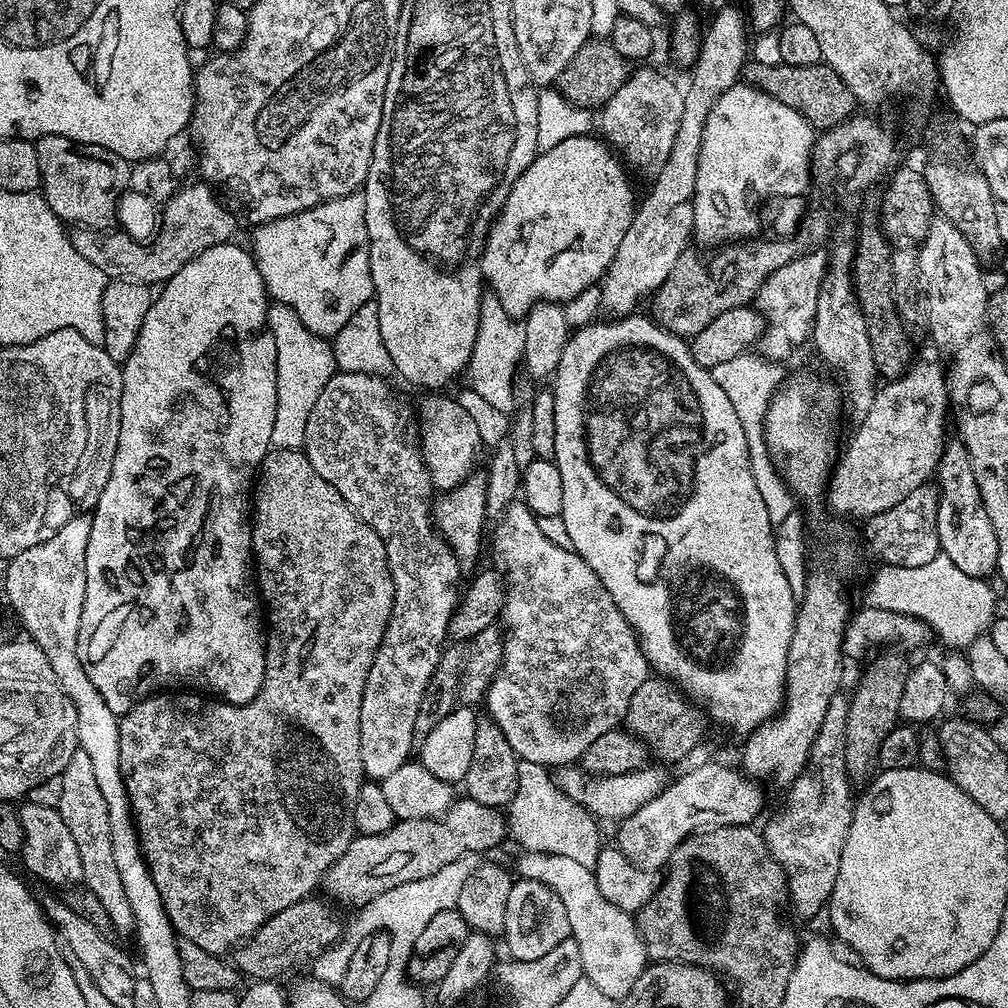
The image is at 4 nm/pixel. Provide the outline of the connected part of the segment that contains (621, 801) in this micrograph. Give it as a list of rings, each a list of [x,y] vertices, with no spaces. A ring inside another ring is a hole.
[[[562,764],[555,769],[554,777],[557,788],[567,798],[580,803],[586,810],[594,815],[596,820],[605,822],[613,820],[619,822],[625,820],[634,810],[646,806],[650,798],[654,798],[669,783],[670,776],[663,772],[665,769],[645,766],[628,774],[614,774],[613,776],[589,776],[583,767],[576,764]]]

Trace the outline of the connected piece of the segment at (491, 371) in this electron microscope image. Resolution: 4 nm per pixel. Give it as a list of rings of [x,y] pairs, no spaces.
[[[490,290],[480,299],[478,338],[474,338],[474,350],[466,369],[468,384],[480,400],[485,400],[496,412],[511,413],[516,407],[512,386],[524,351],[524,326],[517,317],[506,312],[502,302]]]

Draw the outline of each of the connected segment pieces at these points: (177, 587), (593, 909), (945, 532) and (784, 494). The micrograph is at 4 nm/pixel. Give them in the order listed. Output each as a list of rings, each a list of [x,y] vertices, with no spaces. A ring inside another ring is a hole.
[[[247,247],[234,249],[232,256],[216,255],[220,254],[205,254],[178,270],[174,278],[164,281],[158,298],[153,299],[150,310],[146,310],[142,330],[138,330],[138,342],[122,364],[124,389],[120,395],[120,429],[116,432],[112,469],[96,500],[96,509],[90,512],[92,525],[90,542],[86,542],[86,598],[82,602],[82,622],[78,626],[78,658],[82,658],[90,682],[94,682],[98,694],[102,694],[106,706],[114,710],[117,718],[126,715],[147,696],[175,688],[203,690],[225,704],[248,704],[258,694],[264,677],[266,624],[254,583],[249,493],[254,488],[257,466],[272,448],[270,430],[274,430],[276,413],[276,351],[272,333],[266,327],[270,297]]]
[[[527,851],[521,856],[515,871],[520,871],[519,875],[523,879],[537,880],[550,886],[550,890],[562,898],[562,906],[566,906],[566,918],[570,918],[571,936],[576,939],[578,950],[582,952],[586,979],[594,982],[594,986],[598,986],[606,998],[617,1002],[623,1000],[650,963],[633,913],[618,910],[618,906],[606,902],[606,898],[602,898],[602,890],[598,890],[595,871],[573,859],[559,854]]]
[[[959,438],[949,439],[945,443],[940,464],[936,467],[934,484],[940,494],[938,542],[941,553],[950,558],[963,573],[976,579],[989,577],[996,572],[998,538],[994,534],[994,526],[990,526],[982,494],[978,494],[978,482],[970,466],[970,454]]]
[[[746,351],[725,363],[719,363],[710,370],[714,382],[722,386],[722,391],[726,393],[726,398],[730,398],[734,410],[738,413],[738,419],[742,421],[742,431],[746,433],[750,454],[750,470],[754,470],[754,483],[758,485],[760,497],[766,505],[766,514],[770,514],[770,522],[773,526],[785,521],[790,513],[798,508],[796,497],[788,491],[787,484],[784,483],[779,470],[776,469],[776,464],[772,461],[764,437],[766,410],[770,406],[772,395],[780,389],[780,385],[786,379],[784,367],[783,363],[769,360],[767,356]]]

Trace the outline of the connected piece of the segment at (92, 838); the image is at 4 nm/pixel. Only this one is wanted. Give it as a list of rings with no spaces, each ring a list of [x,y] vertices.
[[[77,747],[74,754],[70,754],[70,762],[66,762],[64,771],[60,773],[62,778],[62,798],[58,811],[62,822],[70,829],[70,834],[74,838],[74,843],[78,845],[78,858],[82,858],[82,883],[94,894],[98,894],[98,902],[110,914],[110,922],[113,929],[118,933],[131,933],[135,929],[134,909],[130,906],[130,898],[126,898],[126,890],[122,886],[122,874],[118,874],[118,866],[114,863],[114,842],[110,838],[110,814],[106,814],[106,801],[102,799],[102,790],[98,787],[98,781],[94,775],[94,769],[86,750]]]

